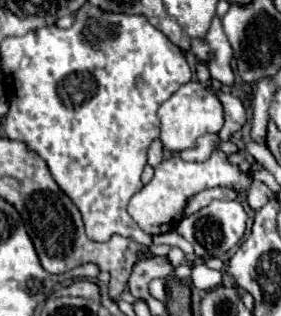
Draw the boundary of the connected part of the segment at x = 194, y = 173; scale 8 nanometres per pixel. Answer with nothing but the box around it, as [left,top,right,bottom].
[128,150,252,236]

